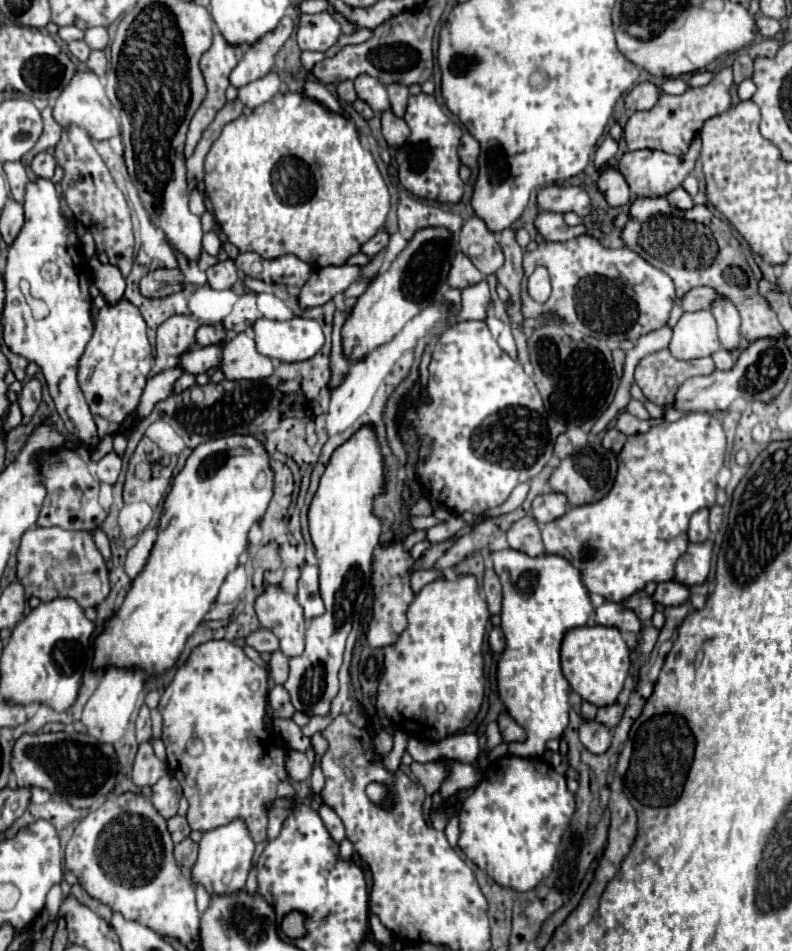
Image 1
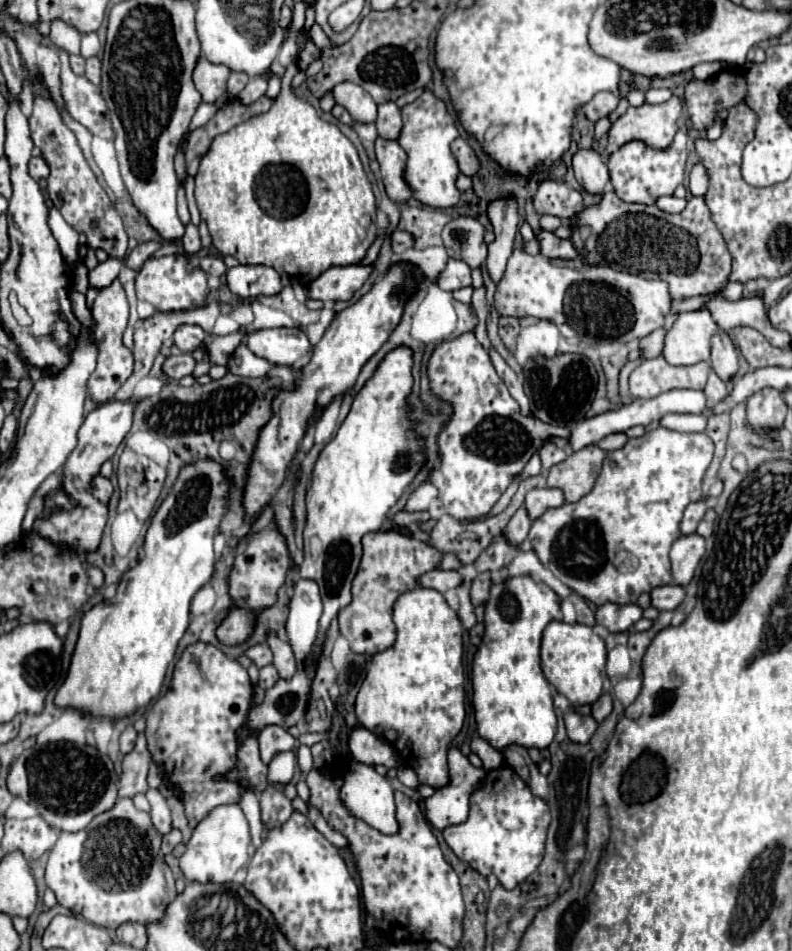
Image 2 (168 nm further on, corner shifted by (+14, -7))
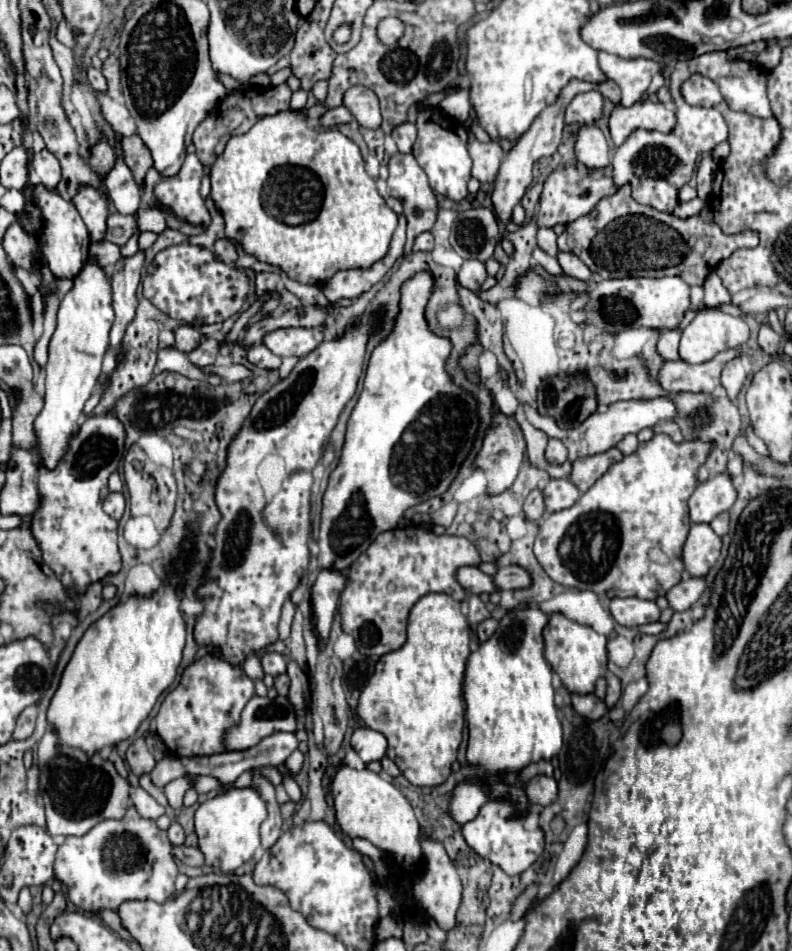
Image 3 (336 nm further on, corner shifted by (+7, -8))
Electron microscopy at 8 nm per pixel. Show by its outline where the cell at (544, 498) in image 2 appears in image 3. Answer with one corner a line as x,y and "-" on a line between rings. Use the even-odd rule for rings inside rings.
552,478
550,484
544,488
544,498
546,498
546,510
558,512
570,508
580,498
580,490
568,478
562,480

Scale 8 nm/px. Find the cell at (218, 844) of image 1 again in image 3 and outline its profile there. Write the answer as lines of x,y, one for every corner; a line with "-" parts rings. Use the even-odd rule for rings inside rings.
230,786
218,796
200,804
200,808
196,810
196,834
198,848
204,852
206,864
224,874
232,874
236,868
248,862
260,848
260,824
266,820
266,816
266,802
252,786

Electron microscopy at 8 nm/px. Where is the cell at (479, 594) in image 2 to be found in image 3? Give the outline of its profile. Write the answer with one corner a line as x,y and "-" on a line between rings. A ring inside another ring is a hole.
506,566
500,568
500,572
494,576
494,584
500,590
518,590
518,588
530,588
532,586
532,576
522,568
522,566

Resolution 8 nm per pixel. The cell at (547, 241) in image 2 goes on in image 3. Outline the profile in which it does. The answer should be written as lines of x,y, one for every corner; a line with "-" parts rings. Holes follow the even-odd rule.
558,252
558,262
560,262
562,270
564,270
568,276
572,276
572,278
576,278
576,280
582,280
582,282
590,282
590,280
592,280
590,268
588,268
578,256
566,254
566,252

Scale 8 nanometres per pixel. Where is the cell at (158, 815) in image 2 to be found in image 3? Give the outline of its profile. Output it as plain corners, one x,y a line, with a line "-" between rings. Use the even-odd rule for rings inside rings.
172,822
170,830
168,830
168,838
170,838
172,846
182,846
184,844
184,830
182,830
182,826

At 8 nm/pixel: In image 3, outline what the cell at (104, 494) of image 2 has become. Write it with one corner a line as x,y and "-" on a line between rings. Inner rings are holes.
108,494
106,500
104,500
104,512
114,518
114,520
120,520
122,514
124,514
124,496
122,494

